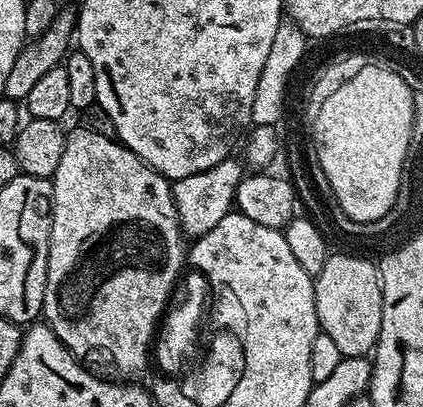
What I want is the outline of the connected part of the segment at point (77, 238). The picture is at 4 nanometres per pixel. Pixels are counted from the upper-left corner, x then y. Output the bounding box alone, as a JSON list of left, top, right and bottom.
[43,130,187,380]

